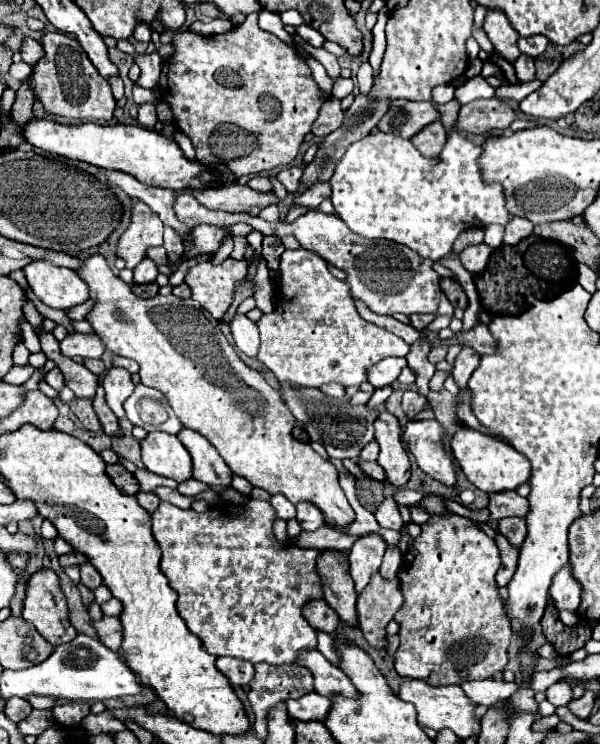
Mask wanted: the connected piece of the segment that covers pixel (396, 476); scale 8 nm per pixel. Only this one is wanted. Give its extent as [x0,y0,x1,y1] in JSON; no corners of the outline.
[374,410,410,488]

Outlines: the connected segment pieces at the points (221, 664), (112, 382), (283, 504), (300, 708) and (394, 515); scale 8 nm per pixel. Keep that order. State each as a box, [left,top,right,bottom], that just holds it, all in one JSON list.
[[216,658,254,686],[102,366,134,418],[270,494,296,520],[286,692,332,720],[376,496,404,530]]

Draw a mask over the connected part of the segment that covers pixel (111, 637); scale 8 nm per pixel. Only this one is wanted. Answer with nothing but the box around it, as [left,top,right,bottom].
[90,616,122,652]

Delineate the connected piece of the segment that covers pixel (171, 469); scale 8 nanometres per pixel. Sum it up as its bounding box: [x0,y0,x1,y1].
[140,432,192,482]

